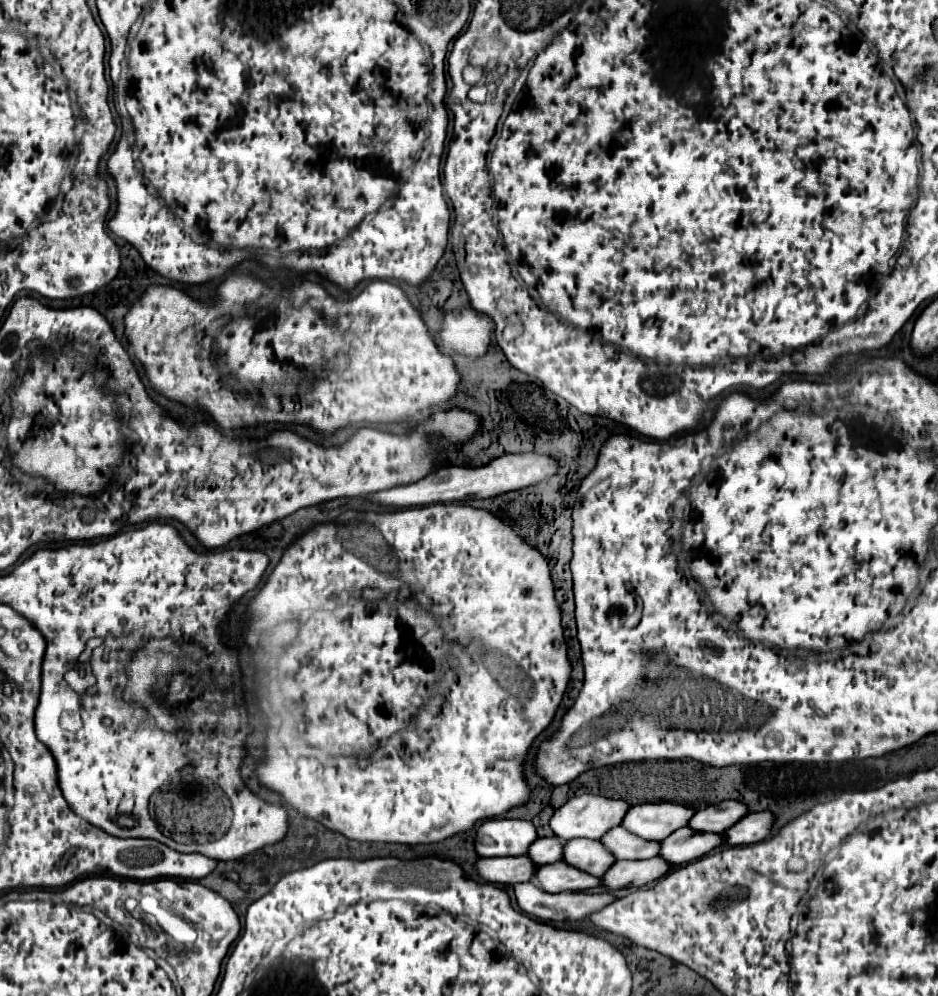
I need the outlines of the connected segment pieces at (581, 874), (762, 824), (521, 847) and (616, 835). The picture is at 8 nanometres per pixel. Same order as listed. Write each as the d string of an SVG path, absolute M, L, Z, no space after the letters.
M550 863L542 865L536 873L536 879L540 881L542 889L548 893L560 893L560 891L586 891L592 887L602 887L602 879L594 877L586 871L578 871L576 867L570 867L568 863Z
M770 811L750 813L742 821L738 821L732 827L732 831L726 831L728 845L748 845L764 841L772 831L772 823L774 823L774 813Z
M490 819L478 829L476 853L482 857L518 857L538 839L532 821Z
M614 827L604 835L602 843L610 847L610 853L616 855L616 859L650 859L660 853L660 841L642 839L624 827Z

